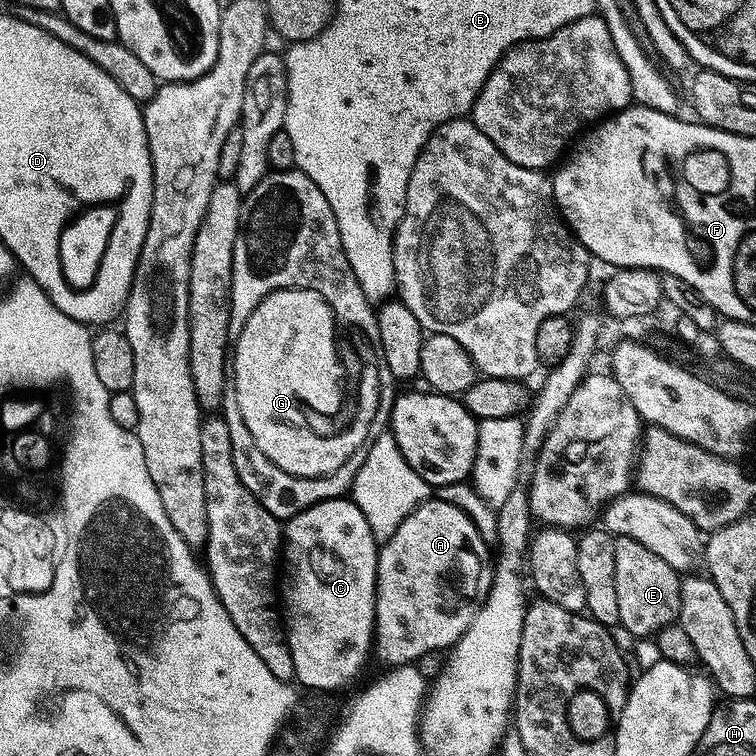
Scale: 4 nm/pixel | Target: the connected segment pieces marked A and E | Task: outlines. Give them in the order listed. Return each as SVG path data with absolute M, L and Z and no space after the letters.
M429 498L423 504L419 504L407 518L402 522L402 526L398 526L398 530L394 530L394 534L390 534L388 540L383 541L379 545L376 554L376 635L374 637L374 656L378 661L381 660L384 666L395 666L397 664L410 664L419 662L422 654L430 651L441 651L451 649L453 644L457 644L462 638L462 634L466 634L466 630L470 626L470 622L474 622L474 618L478 614L478 610L484 604L484 600L488 597L488 591L492 585L492 573L494 571L493 553L488 553L490 544L483 540L478 532L478 527L474 526L474 522L467 514L459 509L458 506L451 505L450 502L440 501L437 498Z
M617 536L614 542L614 587L618 590L618 618L619 627L625 628L632 638L655 637L667 624L677 623L680 615L680 582L681 573L672 569L669 563L653 551L648 550L634 538Z

